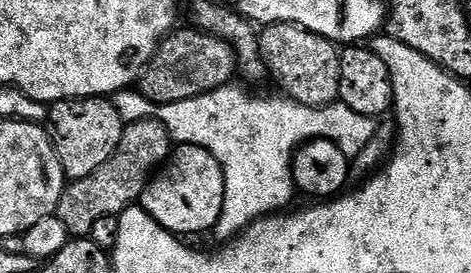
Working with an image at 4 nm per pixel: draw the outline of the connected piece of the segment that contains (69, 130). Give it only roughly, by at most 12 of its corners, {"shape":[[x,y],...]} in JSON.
{"shape":[[112,99],[48,105],[49,139],[70,181],[117,152]]}

